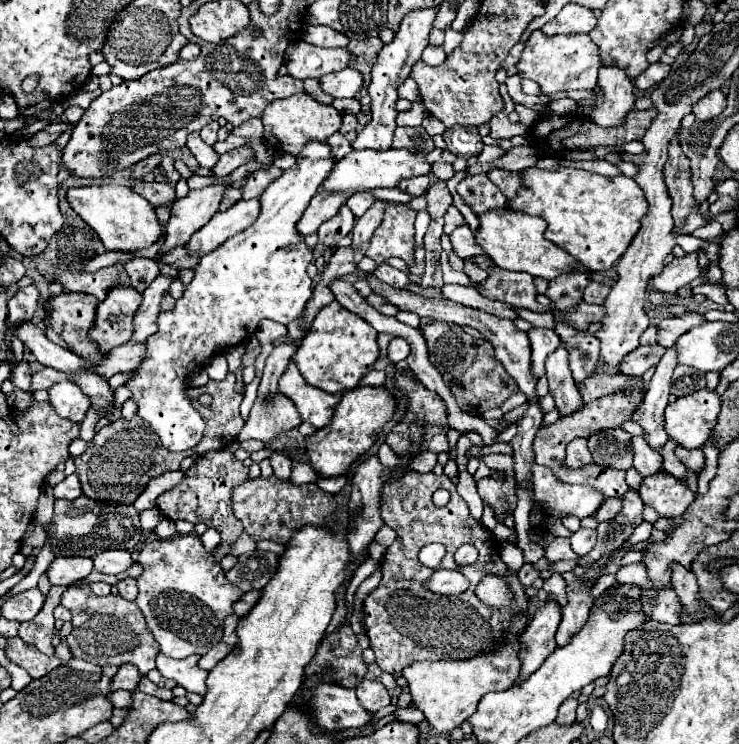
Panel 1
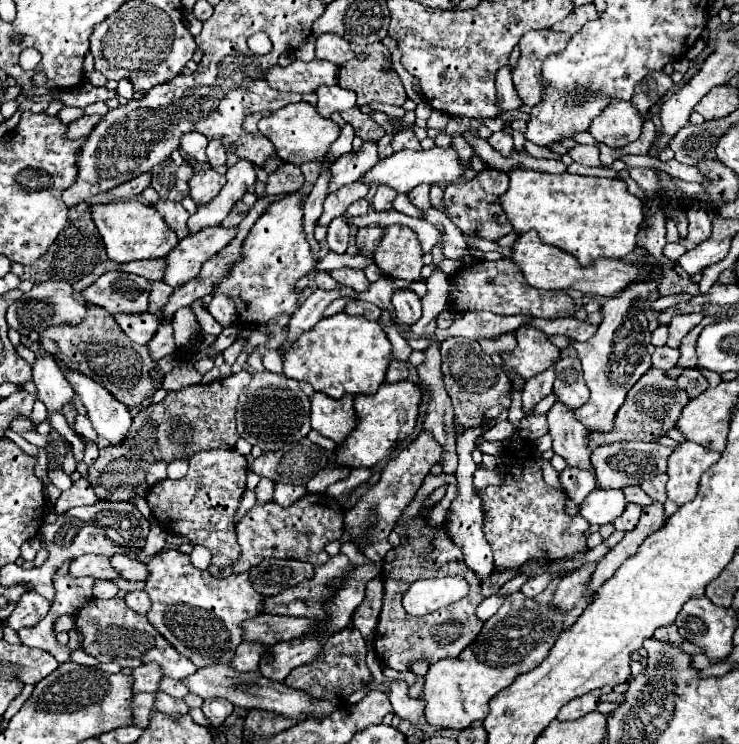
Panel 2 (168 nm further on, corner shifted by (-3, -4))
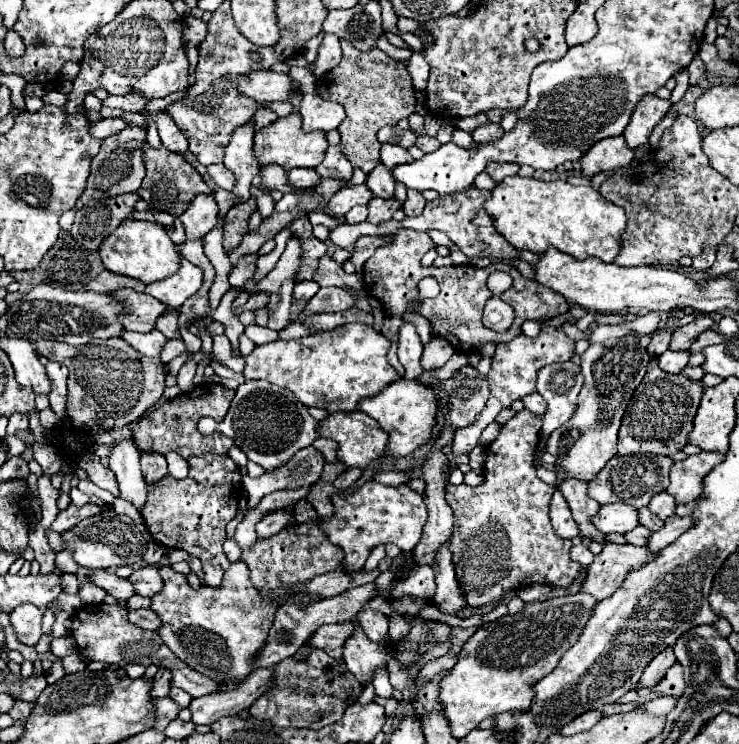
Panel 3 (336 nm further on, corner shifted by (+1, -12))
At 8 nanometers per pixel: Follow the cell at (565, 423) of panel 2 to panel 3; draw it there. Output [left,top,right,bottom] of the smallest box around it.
[560,478,606,544]

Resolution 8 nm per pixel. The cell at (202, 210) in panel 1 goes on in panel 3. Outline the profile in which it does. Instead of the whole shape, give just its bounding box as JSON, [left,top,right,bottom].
[224,120,260,202]

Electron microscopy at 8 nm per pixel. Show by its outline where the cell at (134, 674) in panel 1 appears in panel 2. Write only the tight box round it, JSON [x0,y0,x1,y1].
[132,664,162,694]

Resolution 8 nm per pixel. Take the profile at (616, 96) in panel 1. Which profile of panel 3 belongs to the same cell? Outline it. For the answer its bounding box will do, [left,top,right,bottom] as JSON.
[580,136,634,178]

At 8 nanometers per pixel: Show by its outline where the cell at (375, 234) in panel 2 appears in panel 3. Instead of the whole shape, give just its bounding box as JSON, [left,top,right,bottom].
[368,198,402,224]

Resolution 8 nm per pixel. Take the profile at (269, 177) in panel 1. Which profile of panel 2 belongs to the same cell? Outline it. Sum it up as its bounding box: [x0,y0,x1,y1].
[262,164,304,196]

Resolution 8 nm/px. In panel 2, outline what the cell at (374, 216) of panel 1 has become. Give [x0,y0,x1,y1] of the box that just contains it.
[370,186,396,212]

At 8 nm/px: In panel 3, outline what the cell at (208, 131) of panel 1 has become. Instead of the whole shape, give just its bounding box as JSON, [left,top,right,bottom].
[208,164,234,190]

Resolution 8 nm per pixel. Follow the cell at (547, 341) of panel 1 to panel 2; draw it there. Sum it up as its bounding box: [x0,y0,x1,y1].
[522,366,554,416]

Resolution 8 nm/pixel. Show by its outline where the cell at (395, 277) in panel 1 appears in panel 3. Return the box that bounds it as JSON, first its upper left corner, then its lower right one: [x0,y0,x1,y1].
[398,324,424,380]

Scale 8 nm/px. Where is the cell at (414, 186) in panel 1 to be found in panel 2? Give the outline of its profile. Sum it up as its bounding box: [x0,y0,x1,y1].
[408,184,430,210]

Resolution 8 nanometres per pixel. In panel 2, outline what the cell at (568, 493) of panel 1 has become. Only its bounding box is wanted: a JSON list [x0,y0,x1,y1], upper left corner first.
[580,488,626,524]

